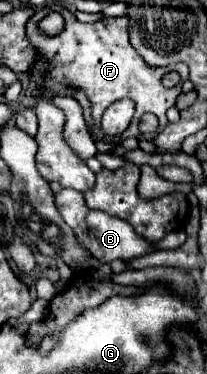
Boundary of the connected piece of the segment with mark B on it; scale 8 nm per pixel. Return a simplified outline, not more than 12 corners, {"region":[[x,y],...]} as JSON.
{"region":[[62,188],[56,208],[100,262],[154,252],[126,220]]}

